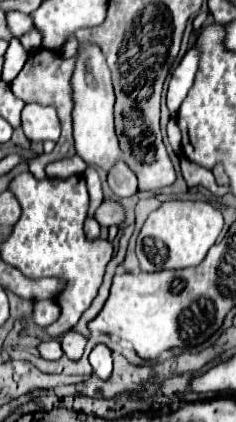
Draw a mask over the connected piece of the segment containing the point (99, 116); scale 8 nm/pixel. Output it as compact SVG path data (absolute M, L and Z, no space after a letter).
M87 43L77 49L75 69L71 75L71 91L73 91L71 117L73 117L75 151L79 157L83 157L85 163L95 163L95 165L101 165L105 171L109 171L113 163L119 159L119 141L117 141L115 123L113 123L115 93L113 93L111 73L105 63L105 57L95 43Z

